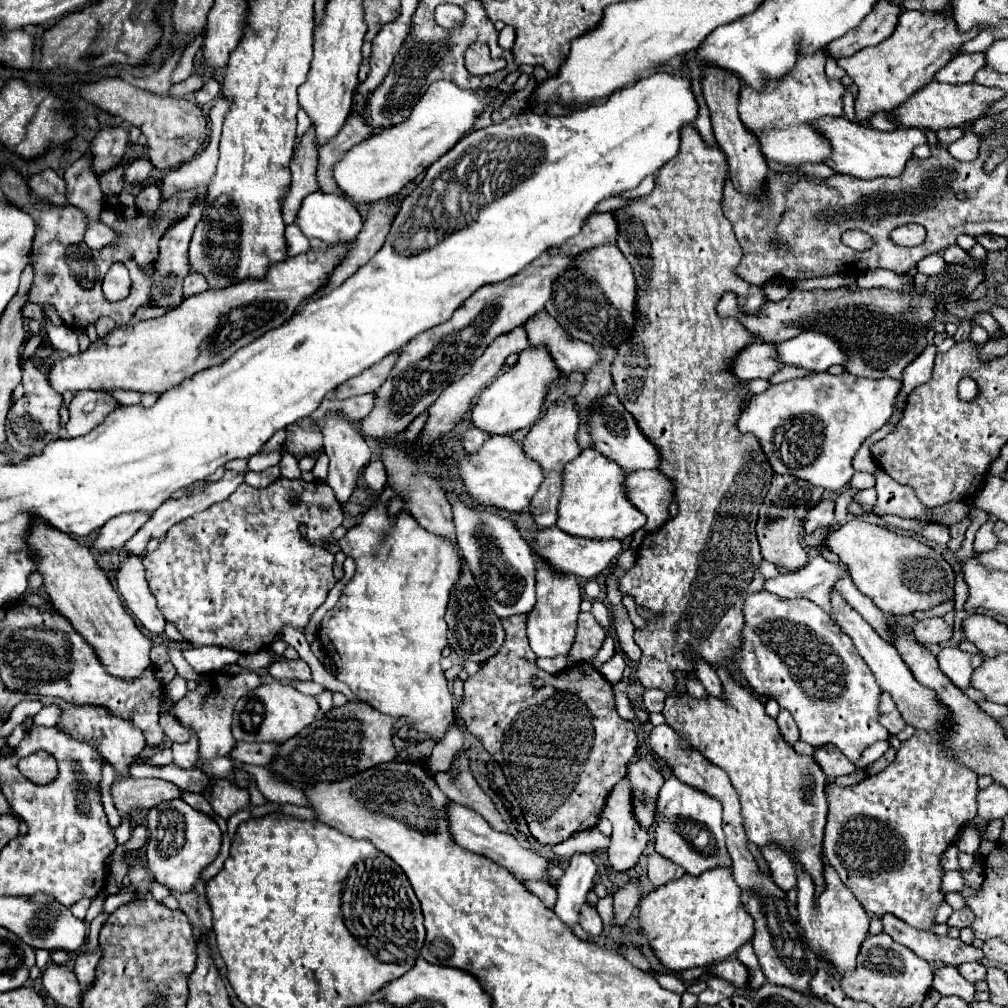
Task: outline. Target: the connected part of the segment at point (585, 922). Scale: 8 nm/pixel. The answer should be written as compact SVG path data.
M586 902L580 908L580 920L578 922L584 928L584 932L588 932L590 936L598 936L602 932L602 926L604 926L596 908L590 908Z

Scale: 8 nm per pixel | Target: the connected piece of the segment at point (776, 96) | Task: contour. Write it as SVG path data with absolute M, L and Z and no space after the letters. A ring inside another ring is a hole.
M826 50L814 52L814 56L802 56L794 64L794 72L786 80L780 80L780 84L770 84L766 92L754 92L754 88L742 84L738 96L740 120L756 134L760 150L768 160L800 166L804 162L824 162L830 156L828 140L812 128L812 122L822 116L842 116L844 88L838 80L826 76L826 60Z

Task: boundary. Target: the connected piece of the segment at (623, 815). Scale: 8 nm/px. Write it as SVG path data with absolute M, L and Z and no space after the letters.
M620 780L610 796L606 798L606 806L602 812L614 826L612 842L608 846L608 858L616 872L626 872L638 864L650 836L648 832L636 822L632 812L630 800L630 784L628 780Z

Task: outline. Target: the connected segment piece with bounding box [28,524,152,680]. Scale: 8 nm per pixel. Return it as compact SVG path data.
M36 524L32 530L28 542L42 552L38 556L38 572L44 576L44 588L56 612L66 616L78 634L82 634L82 638L94 648L106 672L122 680L140 678L144 670L152 668L152 642L136 628L92 552L72 536L66 536L48 524Z

